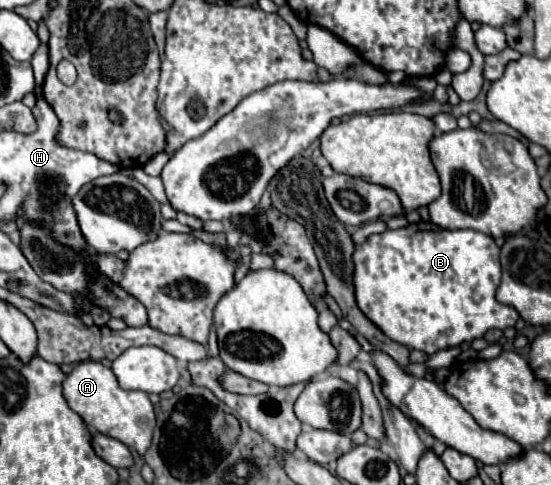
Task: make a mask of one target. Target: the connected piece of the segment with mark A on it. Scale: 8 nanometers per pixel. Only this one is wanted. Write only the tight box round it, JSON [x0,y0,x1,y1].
[63,361,155,455]

